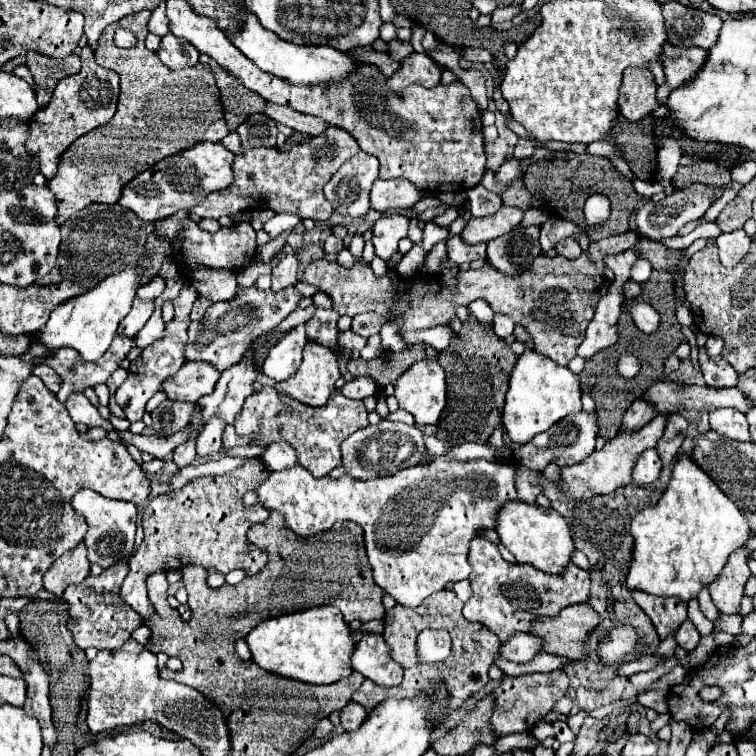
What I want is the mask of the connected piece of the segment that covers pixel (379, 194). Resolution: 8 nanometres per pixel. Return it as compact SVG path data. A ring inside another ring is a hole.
M390 179L390 181L374 181L370 201L376 211L392 211L392 209L410 209L420 203L428 193L420 191L408 179Z

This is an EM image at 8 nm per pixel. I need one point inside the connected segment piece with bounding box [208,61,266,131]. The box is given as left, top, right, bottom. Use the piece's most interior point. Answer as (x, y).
(239, 103)

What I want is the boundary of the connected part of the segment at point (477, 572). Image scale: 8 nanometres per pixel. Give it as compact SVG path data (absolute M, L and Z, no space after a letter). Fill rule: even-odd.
M482 537L472 539L468 561L472 565L472 573L468 577L472 583L472 597L464 603L464 617L486 625L502 643L514 631L530 631L534 615L552 617L572 603L584 603L590 595L590 575L574 563L568 563L564 573L550 575L526 563L508 563L498 553L496 545Z

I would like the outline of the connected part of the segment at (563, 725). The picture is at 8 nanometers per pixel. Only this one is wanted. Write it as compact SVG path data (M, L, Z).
M554 721L554 723L552 723L552 727L554 727L554 733L556 733L556 741L558 741L558 743L574 741L572 731L570 731L570 727L568 727L568 723L566 723L566 721Z

